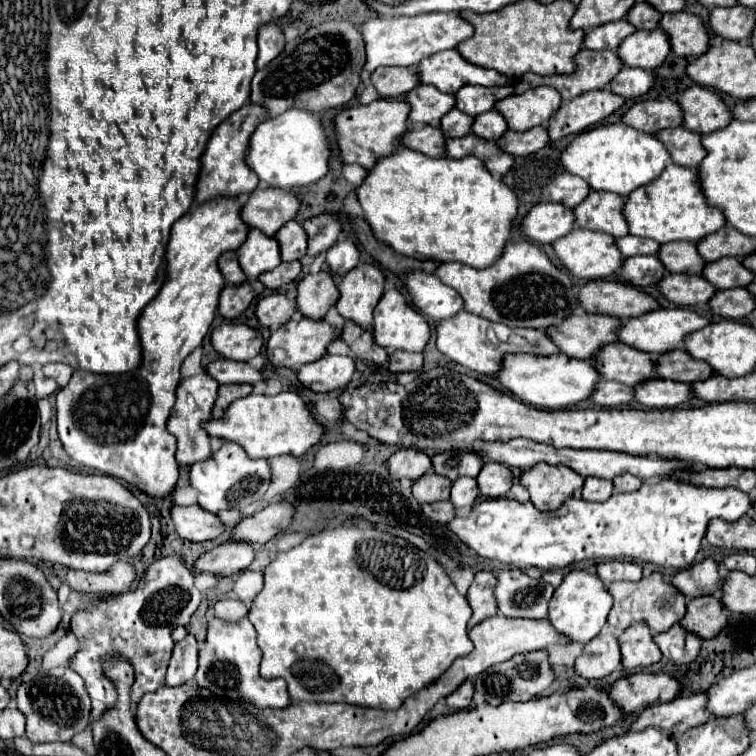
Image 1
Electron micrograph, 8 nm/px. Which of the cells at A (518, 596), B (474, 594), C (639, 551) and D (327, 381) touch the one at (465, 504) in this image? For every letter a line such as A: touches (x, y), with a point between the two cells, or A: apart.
A: apart
B: apart
C: touches (470, 510)
D: apart

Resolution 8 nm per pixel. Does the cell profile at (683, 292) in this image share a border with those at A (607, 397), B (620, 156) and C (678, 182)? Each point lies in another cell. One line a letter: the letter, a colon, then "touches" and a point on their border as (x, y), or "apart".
A: apart
B: apart
C: apart

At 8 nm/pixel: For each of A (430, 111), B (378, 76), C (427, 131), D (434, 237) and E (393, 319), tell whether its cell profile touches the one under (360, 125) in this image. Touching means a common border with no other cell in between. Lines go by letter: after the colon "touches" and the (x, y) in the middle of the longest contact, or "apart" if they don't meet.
A: touches (409, 111)
B: touches (391, 98)
C: touches (404, 135)
D: touches (384, 157)
E: apart

